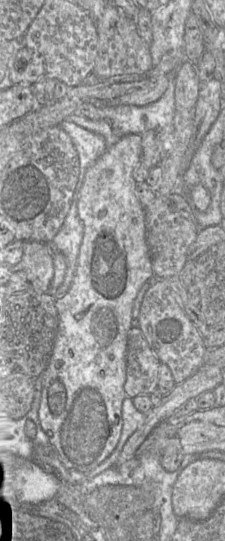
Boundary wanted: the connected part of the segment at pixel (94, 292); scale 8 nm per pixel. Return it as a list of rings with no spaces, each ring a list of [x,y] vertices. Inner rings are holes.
[[[127,134],[120,138],[111,147],[99,156],[99,158],[87,169],[83,184],[78,194],[78,213],[83,224],[84,234],[78,255],[78,261],[71,286],[67,293],[56,299],[58,311],[58,330],[53,346],[53,351],[48,365],[42,375],[42,393],[39,407],[39,420],[42,429],[49,437],[50,444],[57,450],[61,462],[69,470],[88,473],[102,463],[116,448],[123,426],[122,403],[127,397],[124,391],[126,381],[126,355],[128,332],[132,327],[133,302],[142,285],[154,277],[149,247],[146,241],[145,207],[143,207],[136,196],[135,184],[132,172],[141,161],[142,137],[139,134]]]

